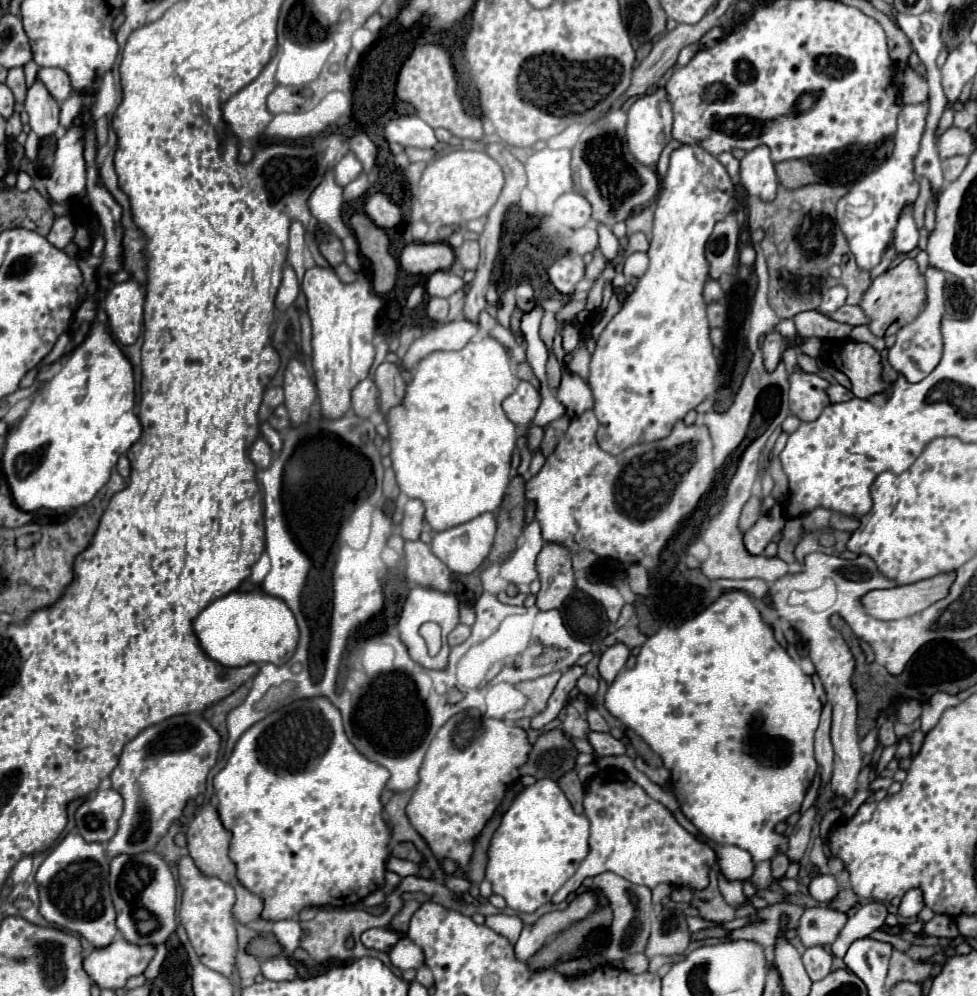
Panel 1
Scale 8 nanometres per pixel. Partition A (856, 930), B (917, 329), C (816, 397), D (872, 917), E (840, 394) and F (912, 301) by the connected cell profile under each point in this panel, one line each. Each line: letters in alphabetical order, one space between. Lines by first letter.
A D
B
C
E
F

